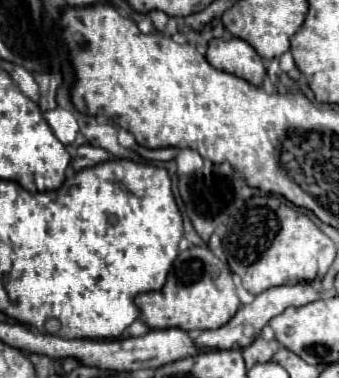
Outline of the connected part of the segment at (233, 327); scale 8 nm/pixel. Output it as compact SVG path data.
M297 283L297 285L271 287L271 289L263 291L263 293L259 293L253 303L243 305L235 313L235 317L229 323L225 323L223 327L199 333L197 341L201 341L201 345L213 345L213 349L237 349L237 347L245 347L245 345L249 345L259 335L259 331L269 323L269 319L277 317L287 307L301 307L301 305L307 305L307 303L317 301L321 297L323 297L323 291L319 289L317 283Z

